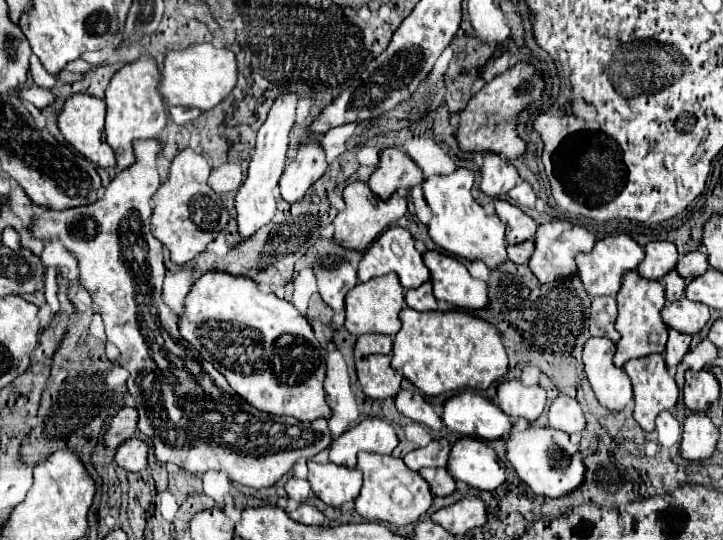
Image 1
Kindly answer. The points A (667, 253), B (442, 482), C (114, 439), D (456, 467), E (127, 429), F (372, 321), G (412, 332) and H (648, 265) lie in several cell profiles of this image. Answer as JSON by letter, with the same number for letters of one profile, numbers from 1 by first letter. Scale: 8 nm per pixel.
{"A":1,"B":2,"C":3,"D":4,"E":3,"F":5,"G":6,"H":1}

